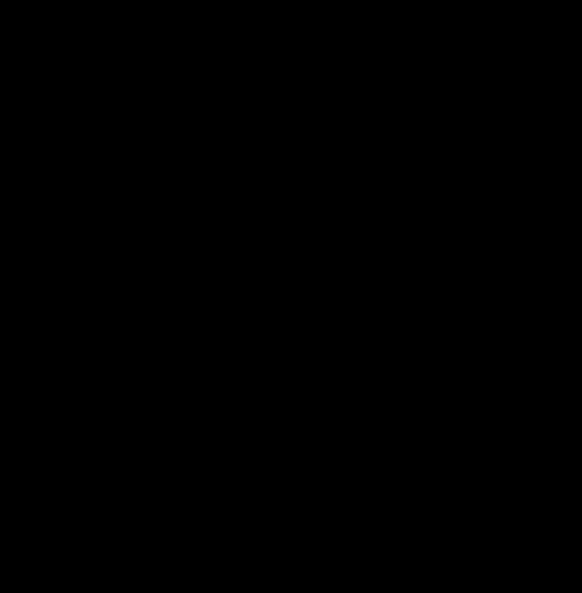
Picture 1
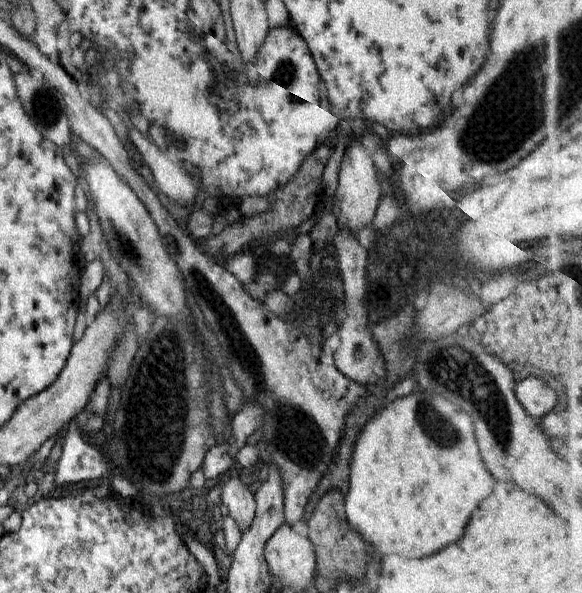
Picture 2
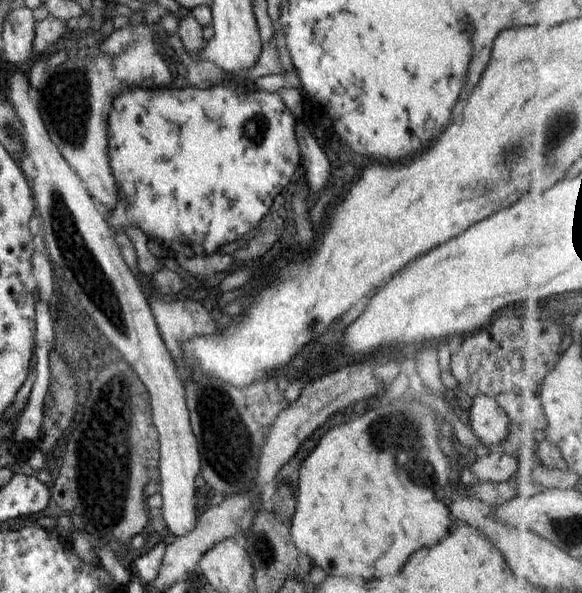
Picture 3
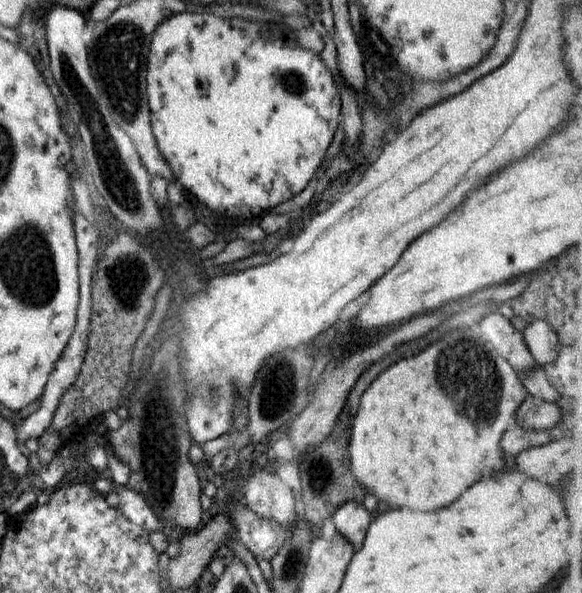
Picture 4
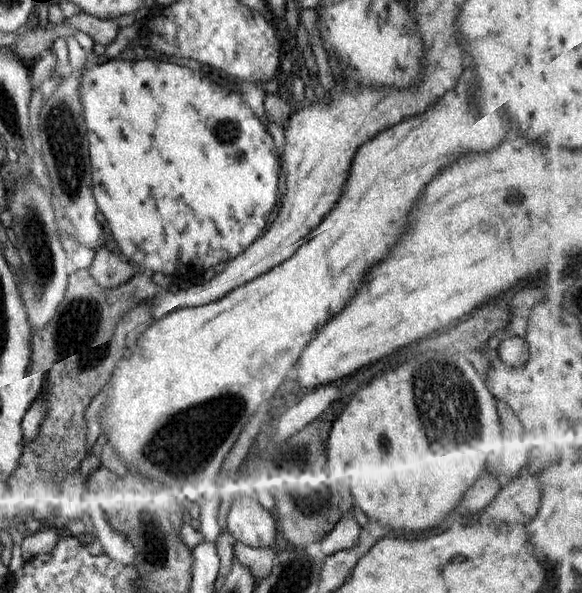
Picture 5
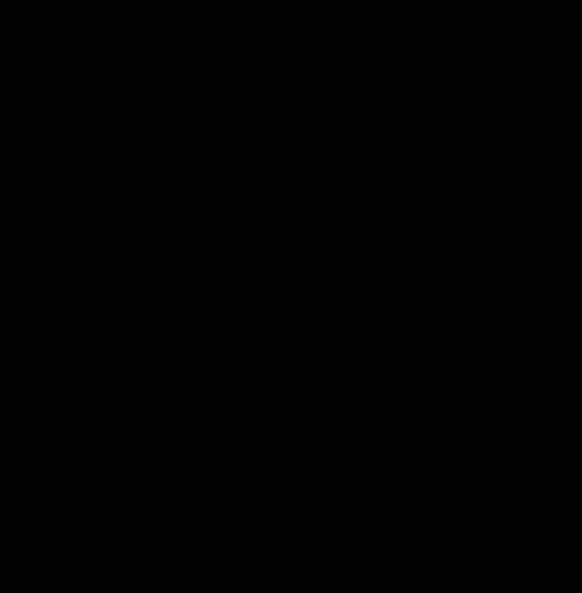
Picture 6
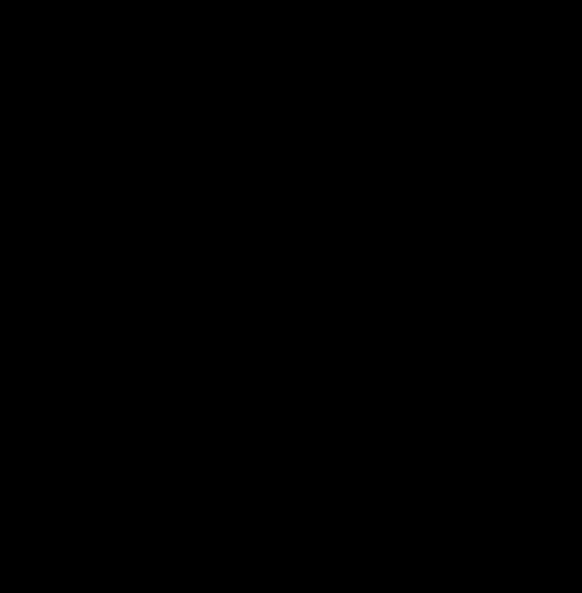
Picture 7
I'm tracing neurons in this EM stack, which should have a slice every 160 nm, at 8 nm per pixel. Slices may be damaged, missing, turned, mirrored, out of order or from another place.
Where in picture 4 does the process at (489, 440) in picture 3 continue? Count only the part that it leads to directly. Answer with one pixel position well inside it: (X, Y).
(544, 344)

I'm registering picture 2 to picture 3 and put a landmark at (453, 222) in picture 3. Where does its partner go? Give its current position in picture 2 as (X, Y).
(471, 167)

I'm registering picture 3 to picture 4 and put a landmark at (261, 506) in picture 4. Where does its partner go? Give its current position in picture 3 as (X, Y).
(205, 556)

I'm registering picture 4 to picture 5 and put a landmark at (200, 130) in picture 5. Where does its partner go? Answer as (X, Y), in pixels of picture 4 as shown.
(254, 78)

